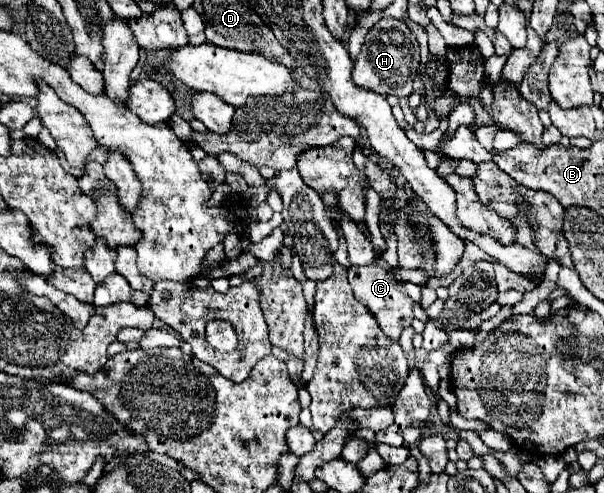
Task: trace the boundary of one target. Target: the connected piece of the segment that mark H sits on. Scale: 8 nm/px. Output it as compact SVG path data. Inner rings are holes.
M382 18L368 34L360 54L354 60L352 82L358 88L366 88L378 94L394 94L398 98L412 94L414 76L420 66L420 50L412 30L394 18Z

